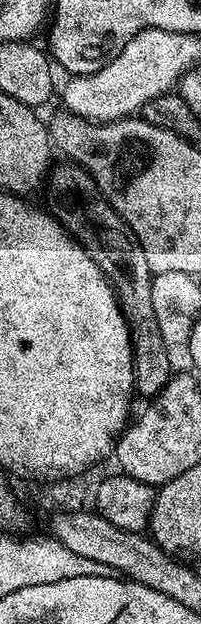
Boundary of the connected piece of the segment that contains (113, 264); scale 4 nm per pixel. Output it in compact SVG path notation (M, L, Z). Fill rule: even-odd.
M55 164L48 174L48 189L50 185L55 199L62 204L56 210L56 216L61 221L62 226L69 231L70 236L81 243L84 251L88 251L90 258L98 264L107 281L113 285L122 312L126 315L126 323L130 326L130 346L132 347L132 359L134 360L134 387L137 396L153 399L170 382L172 368L170 369L171 350L166 345L163 336L160 335L160 330L156 325L155 308L152 307L152 283L155 274L148 267L148 255L144 255L144 247L140 247L132 227L128 227L121 215L111 207L105 193L92 179L90 172L83 169L81 165L65 164Z

